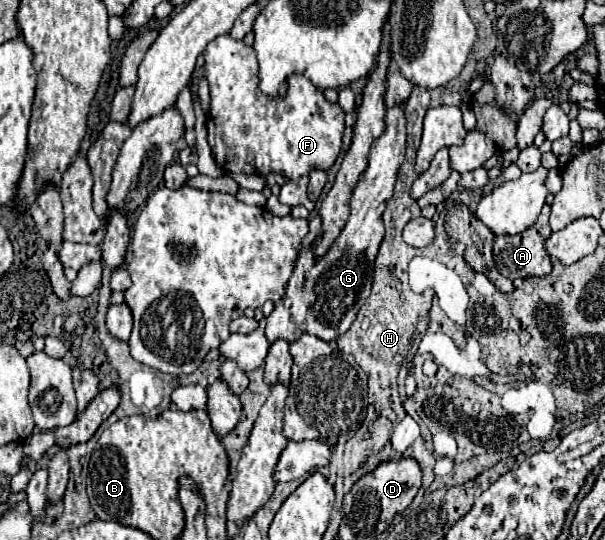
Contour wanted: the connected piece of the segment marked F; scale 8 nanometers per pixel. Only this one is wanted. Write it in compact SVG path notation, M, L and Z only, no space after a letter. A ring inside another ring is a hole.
M231 35L217 37L203 51L205 77L211 89L211 105L207 115L207 141L217 165L225 173L237 175L261 175L281 173L287 181L297 181L311 171L329 171L341 153L341 139L345 129L345 111L339 103L329 103L319 87L315 87L303 75L287 77L285 97L269 97L259 89L259 67L253 47L243 41L235 41Z

